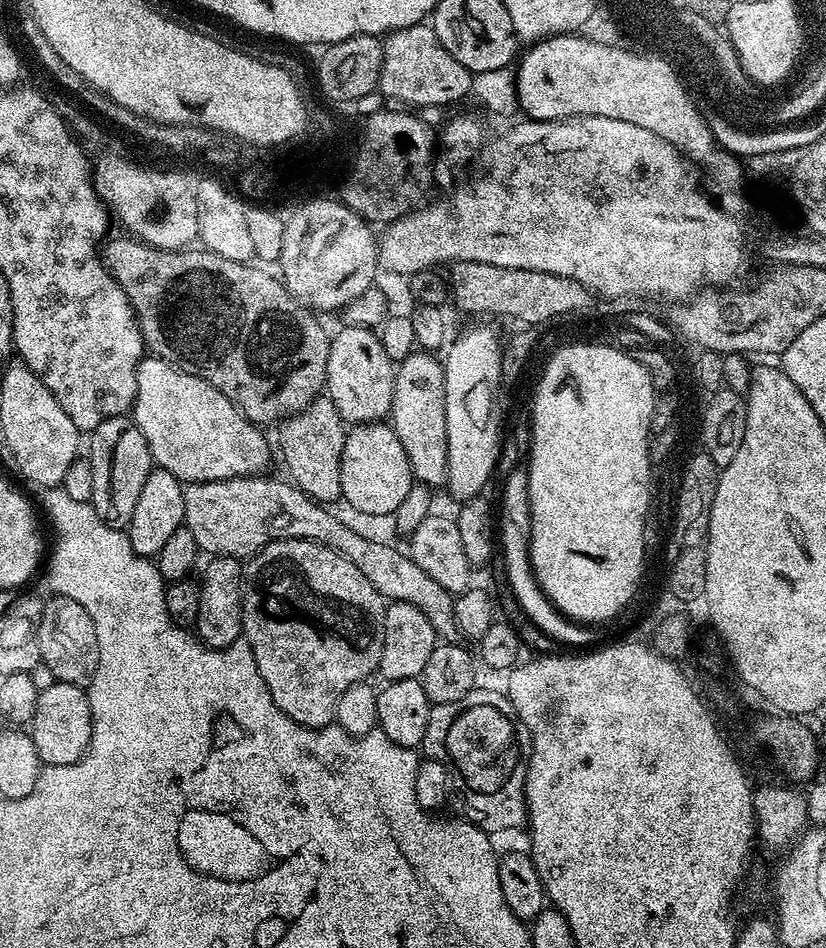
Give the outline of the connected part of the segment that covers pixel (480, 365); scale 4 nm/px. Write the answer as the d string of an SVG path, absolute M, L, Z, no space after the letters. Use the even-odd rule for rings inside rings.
M468 332L466 336L457 335L447 345L447 352L448 357L443 357L442 360L446 390L448 451L446 488L457 496L457 501L463 502L479 497L485 491L485 476L492 467L493 457L496 456L496 342L491 332Z

